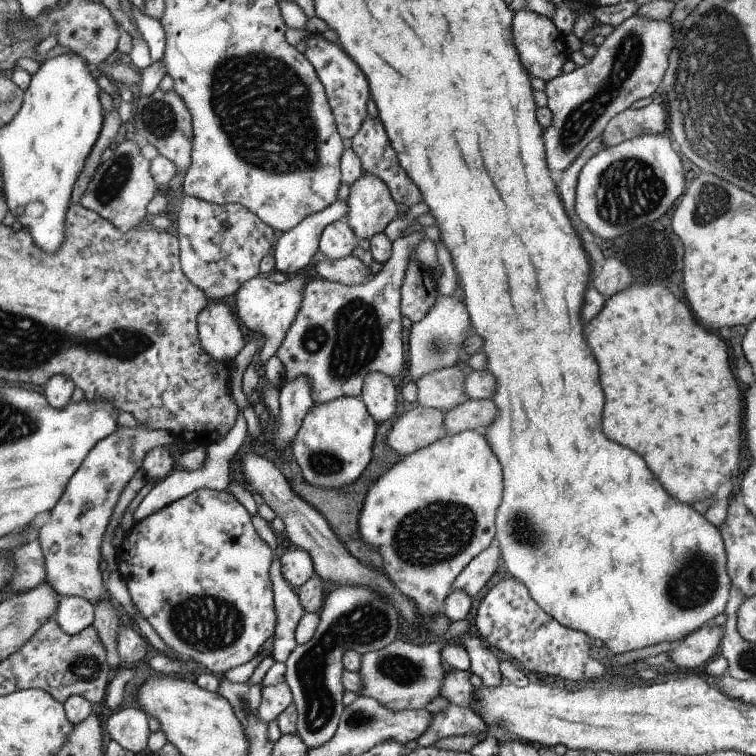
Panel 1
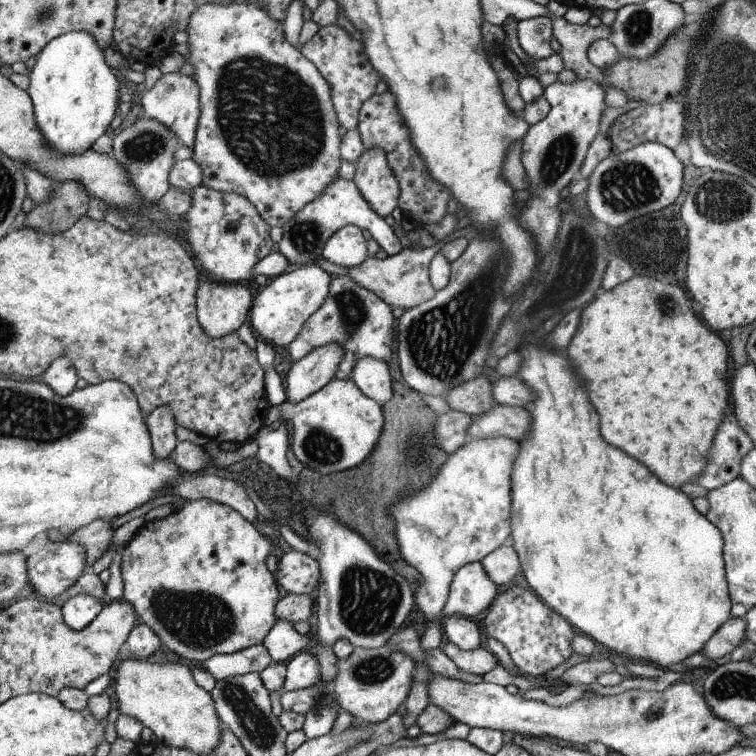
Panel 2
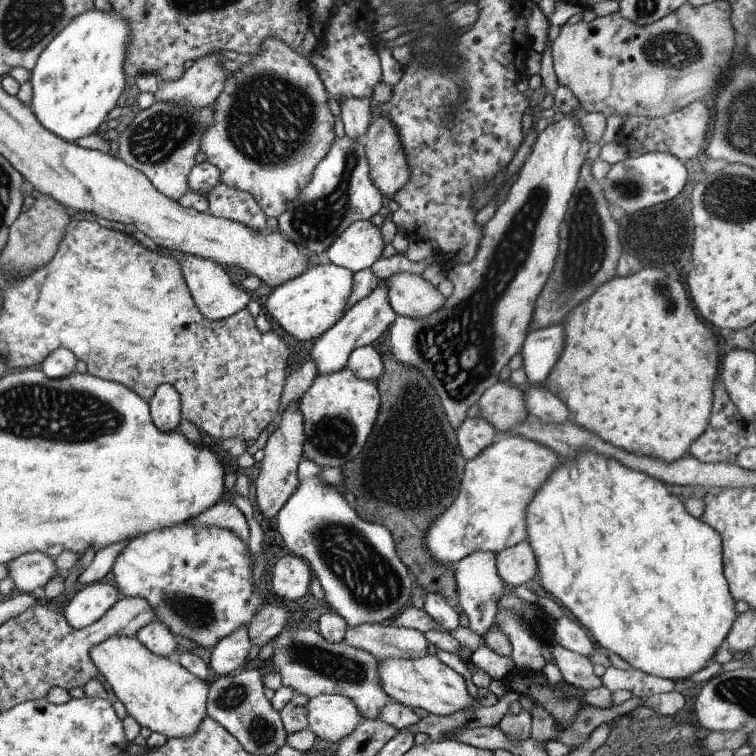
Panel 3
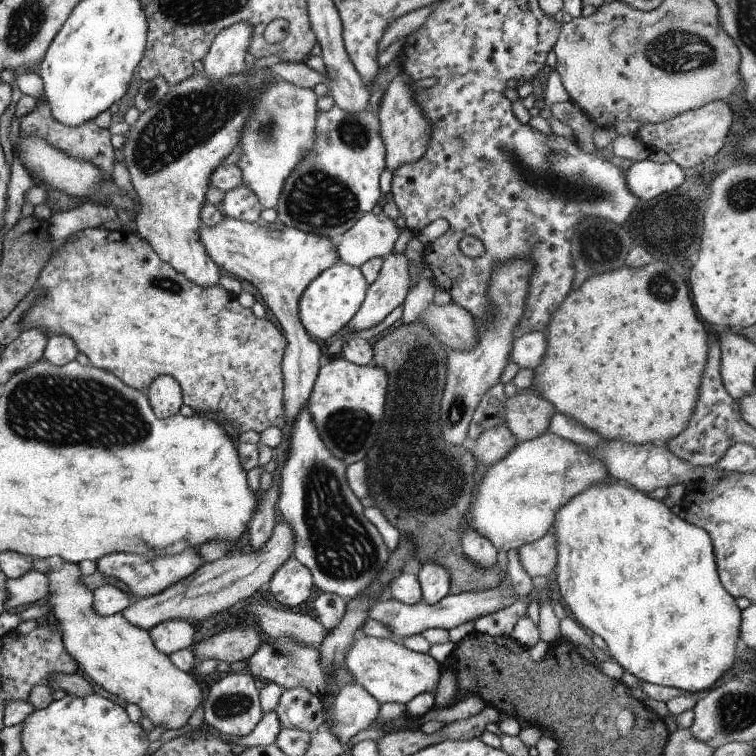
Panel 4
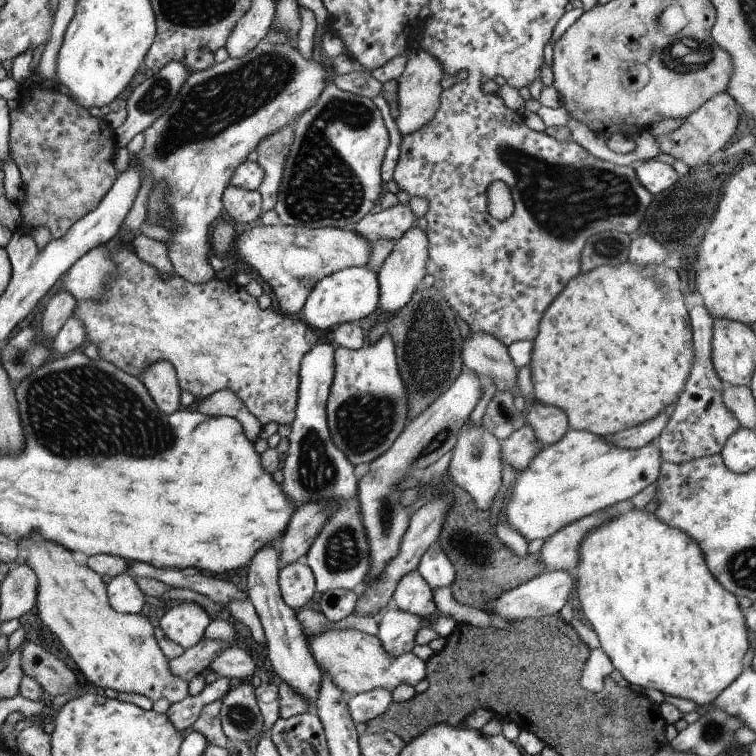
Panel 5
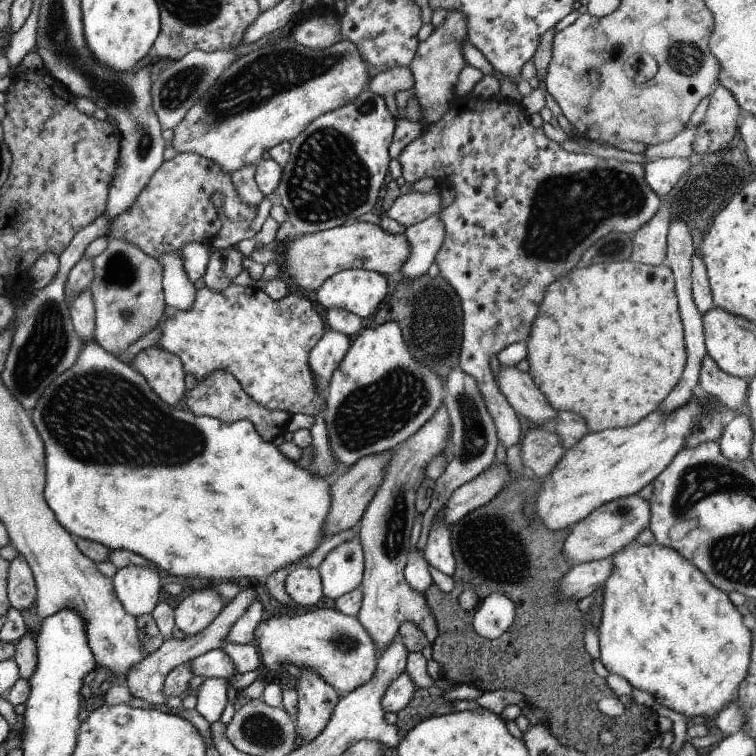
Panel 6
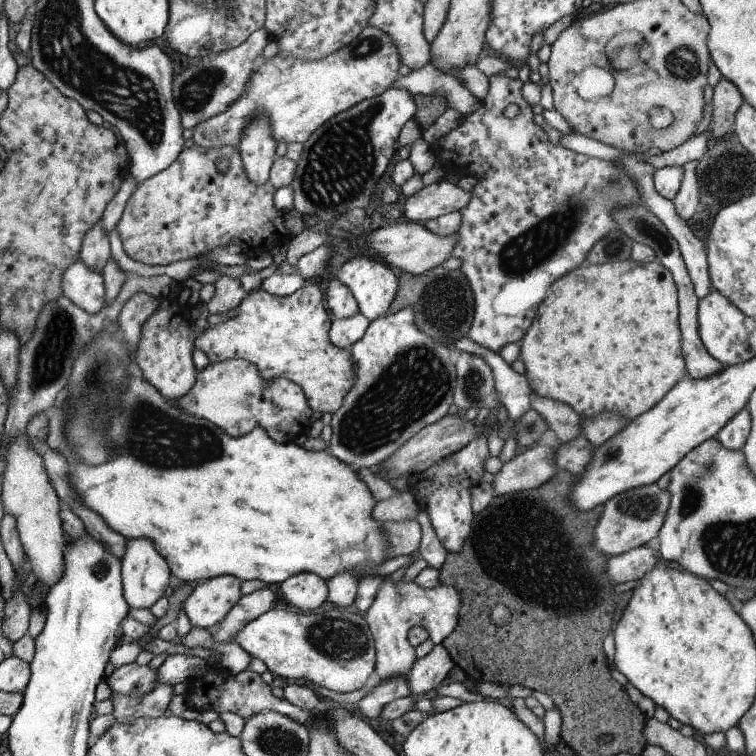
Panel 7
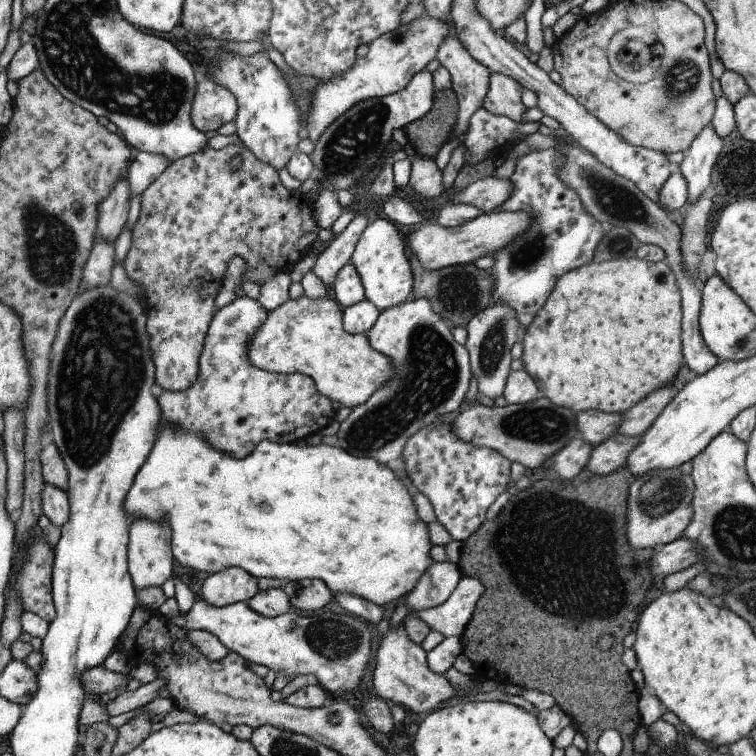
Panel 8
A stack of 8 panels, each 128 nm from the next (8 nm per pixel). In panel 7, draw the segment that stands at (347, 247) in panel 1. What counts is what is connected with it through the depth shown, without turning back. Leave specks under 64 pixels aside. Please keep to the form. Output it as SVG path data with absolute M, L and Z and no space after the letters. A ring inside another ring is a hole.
M442 179L426 186L410 198L406 197L402 214L412 222L425 223L427 220L466 208L470 198L472 190L464 191L457 184Z

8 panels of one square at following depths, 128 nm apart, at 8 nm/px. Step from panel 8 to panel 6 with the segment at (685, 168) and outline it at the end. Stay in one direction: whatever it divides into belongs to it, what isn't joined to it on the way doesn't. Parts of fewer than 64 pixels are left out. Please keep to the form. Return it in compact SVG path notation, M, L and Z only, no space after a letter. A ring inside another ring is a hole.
M672 218L669 222L669 233L667 236L667 254L666 254L666 264L672 269L676 294L679 302L680 316L682 317L683 327L685 330L685 344L687 348L687 361L686 368L682 373L682 378L678 381L678 384L670 391L670 394L664 399L660 406L660 410L664 414L670 414L672 410L680 408L682 404L688 402L688 398L692 394L699 390L698 376L700 376L700 368L702 368L702 360L707 354L704 340L704 327L703 318L701 312L696 308L693 300L693 290L692 290L692 256L694 256L694 248L692 236L690 235L690 230L688 226L680 220L680 218Z

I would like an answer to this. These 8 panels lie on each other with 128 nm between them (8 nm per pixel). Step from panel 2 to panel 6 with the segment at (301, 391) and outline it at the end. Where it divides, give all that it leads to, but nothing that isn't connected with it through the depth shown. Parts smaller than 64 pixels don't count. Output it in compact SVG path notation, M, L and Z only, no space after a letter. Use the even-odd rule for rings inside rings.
M432 215L430 218L409 226L404 231L410 244L410 256L398 270L404 280L416 280L427 274L428 268L435 261L436 254L442 248L446 230L442 218Z

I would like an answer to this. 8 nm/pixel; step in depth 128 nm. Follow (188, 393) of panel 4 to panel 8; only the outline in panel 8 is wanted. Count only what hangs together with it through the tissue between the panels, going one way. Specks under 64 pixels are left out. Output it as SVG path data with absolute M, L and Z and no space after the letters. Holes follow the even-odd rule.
M328 298L288 300L268 312L268 318L248 342L248 360L272 373L310 376L316 390L343 407L364 404L394 374L392 358L374 350L366 334L348 334L339 304Z

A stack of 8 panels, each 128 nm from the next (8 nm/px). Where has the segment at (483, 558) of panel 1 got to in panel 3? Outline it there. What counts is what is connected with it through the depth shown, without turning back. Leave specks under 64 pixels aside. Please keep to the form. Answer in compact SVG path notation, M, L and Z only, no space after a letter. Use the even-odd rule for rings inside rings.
M527 541L495 554L497 572L505 584L524 585L537 574L537 563Z

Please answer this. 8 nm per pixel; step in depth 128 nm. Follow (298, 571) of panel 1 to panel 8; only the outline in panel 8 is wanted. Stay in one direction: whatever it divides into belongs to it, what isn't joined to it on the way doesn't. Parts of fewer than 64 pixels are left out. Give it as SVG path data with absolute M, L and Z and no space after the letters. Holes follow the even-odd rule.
M322 580L288 581L282 589L288 594L290 604L298 610L314 612L334 599L334 593Z

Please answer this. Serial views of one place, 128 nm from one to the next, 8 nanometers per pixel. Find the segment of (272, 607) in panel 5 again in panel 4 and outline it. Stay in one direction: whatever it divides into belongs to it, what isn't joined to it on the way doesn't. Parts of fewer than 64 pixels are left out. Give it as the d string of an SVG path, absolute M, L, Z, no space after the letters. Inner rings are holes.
M224 216L222 222L216 226L206 226L202 223L198 230L198 236L200 236L202 246L206 248L206 254L216 262L221 270L228 274L234 274L235 282L238 279L246 280L252 286L256 286L260 296L280 322L284 338L288 342L284 358L282 358L282 374L284 374L282 408L284 408L286 426L281 428L282 442L273 458L276 462L276 470L273 472L272 486L266 491L259 491L258 504L256 504L252 522L248 524L245 542L247 549L256 552L272 538L274 527L277 525L279 517L276 502L278 502L278 494L280 494L280 472L288 460L292 428L294 428L294 422L300 416L302 408L308 404L308 398L311 397L321 368L320 347L312 340L300 322L300 312L298 312L300 296L318 274L322 274L323 270L328 270L330 266L340 262L338 252L336 252L338 246L332 246L330 238L326 238L326 236L318 236L312 232L284 226L278 220L274 223L267 223L262 218L256 222L246 222L241 218Z

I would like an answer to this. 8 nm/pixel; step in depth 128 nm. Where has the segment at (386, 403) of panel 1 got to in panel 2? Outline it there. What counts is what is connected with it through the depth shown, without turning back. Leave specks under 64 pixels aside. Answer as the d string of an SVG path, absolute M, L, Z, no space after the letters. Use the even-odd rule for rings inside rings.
M366 356L356 362L351 379L362 390L364 396L372 398L380 406L384 406L392 398L392 377L388 365L378 358Z

